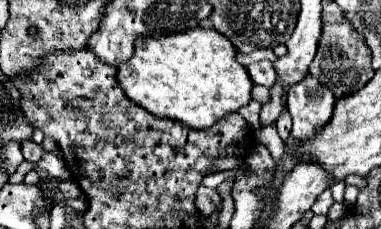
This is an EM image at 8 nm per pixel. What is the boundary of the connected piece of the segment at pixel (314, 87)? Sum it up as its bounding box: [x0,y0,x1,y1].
[287,76,335,142]

